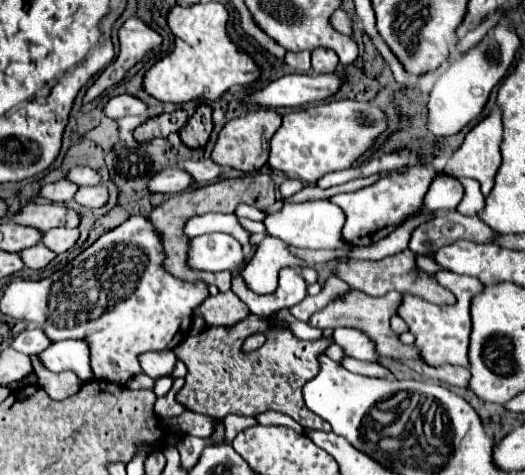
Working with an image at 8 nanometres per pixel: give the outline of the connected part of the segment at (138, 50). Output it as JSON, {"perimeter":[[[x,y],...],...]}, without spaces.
{"perimeter":[[[129,18],[119,28],[119,56],[97,76],[93,86],[85,92],[83,102],[91,102],[97,98],[103,90],[115,86],[123,80],[125,72],[135,66],[137,60],[143,58],[143,54],[151,48],[157,48],[161,44],[161,36],[147,28],[141,20]]]}

